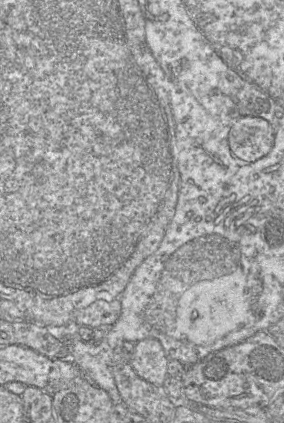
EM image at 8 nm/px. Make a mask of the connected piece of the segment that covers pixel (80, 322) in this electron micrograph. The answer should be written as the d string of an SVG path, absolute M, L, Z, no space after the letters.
M119 299L112 301L97 300L86 308L76 312L74 327L88 326L91 328L107 325L112 326L121 314Z

